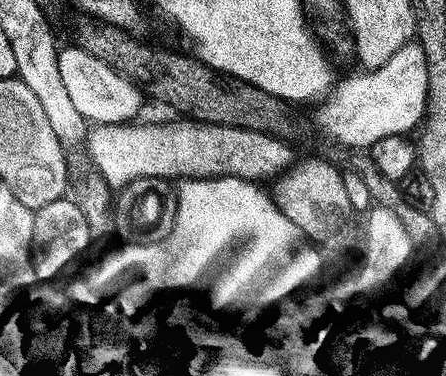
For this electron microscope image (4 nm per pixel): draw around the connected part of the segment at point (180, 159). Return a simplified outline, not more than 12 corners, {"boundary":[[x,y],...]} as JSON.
{"boundary":[[195,121],[93,124],[112,189],[183,173],[277,177],[289,142]]}

